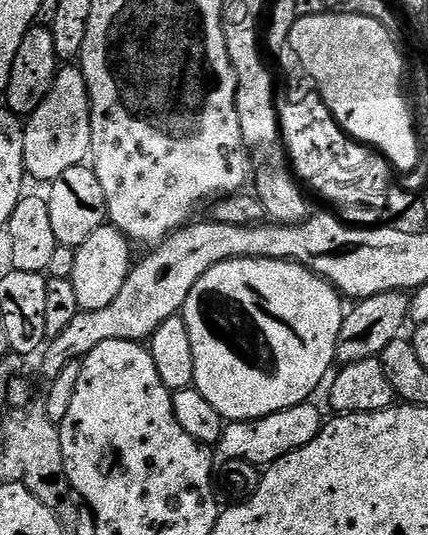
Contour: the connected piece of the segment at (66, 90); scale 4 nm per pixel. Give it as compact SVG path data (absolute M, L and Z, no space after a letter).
M60 68L49 95L26 118L23 127L23 167L28 178L50 183L65 171L84 164L91 155L91 96L82 68Z

